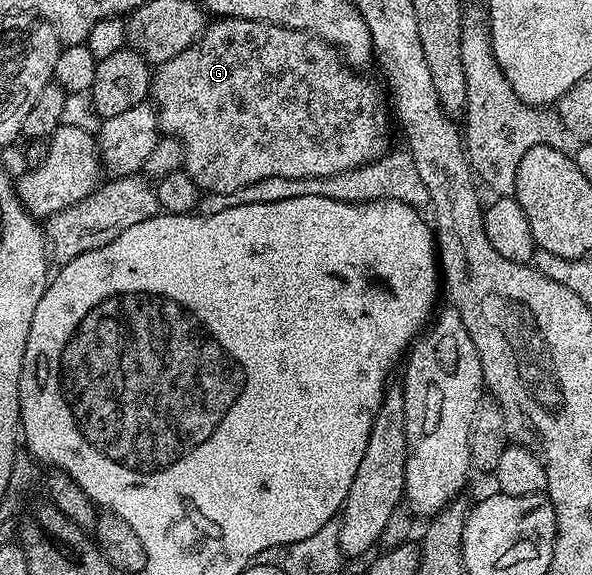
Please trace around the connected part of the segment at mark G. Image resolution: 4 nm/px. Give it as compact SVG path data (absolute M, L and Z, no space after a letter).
M215 19L194 44L188 46L188 50L176 54L176 58L153 69L150 96L154 107L158 109L159 129L167 137L180 141L184 149L184 171L203 193L240 190L244 186L252 186L252 182L260 182L260 178L307 180L321 176L335 176L338 172L346 172L349 168L361 168L363 164L379 159L384 152L382 147L386 144L386 136L382 133L382 123L386 120L385 114L382 113L382 100L374 93L373 86L362 77L362 74L347 66L330 45L323 40L317 40L309 32L301 32L295 28L281 28L259 20Z

